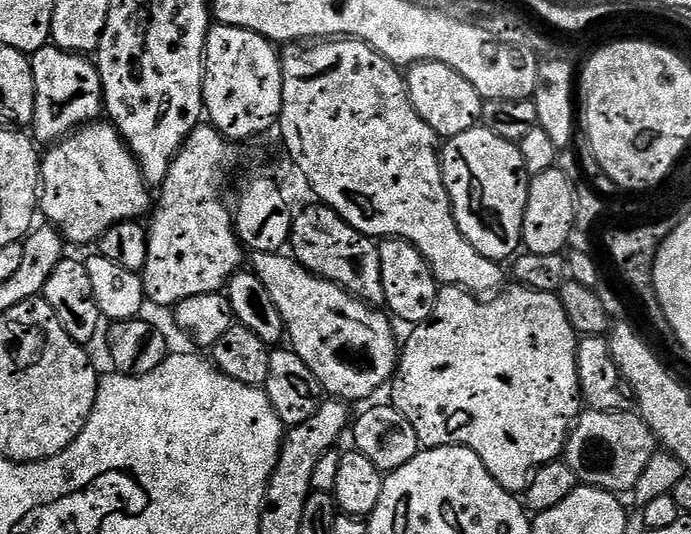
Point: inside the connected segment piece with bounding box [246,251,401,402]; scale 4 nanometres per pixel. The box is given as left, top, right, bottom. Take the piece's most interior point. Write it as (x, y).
(350, 346)

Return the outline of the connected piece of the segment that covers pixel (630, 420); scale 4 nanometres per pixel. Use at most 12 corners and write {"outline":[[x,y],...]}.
{"outline":[[581,411],[562,459],[577,481],[631,493],[658,450],[635,411]]}

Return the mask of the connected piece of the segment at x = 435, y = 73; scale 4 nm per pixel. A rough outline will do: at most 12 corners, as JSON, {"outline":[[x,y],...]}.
{"outline":[[433,60],[406,72],[414,110],[451,138],[481,123],[484,100]]}

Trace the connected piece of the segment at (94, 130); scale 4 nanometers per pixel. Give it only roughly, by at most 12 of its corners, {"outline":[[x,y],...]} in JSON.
{"outline":[[111,123],[40,162],[38,212],[69,245],[153,207]]}

